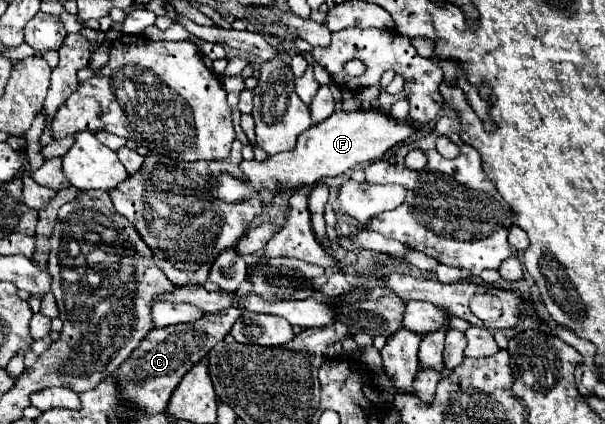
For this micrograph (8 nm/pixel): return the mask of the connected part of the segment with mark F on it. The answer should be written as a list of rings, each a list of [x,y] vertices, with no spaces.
[[[359,109],[353,113],[347,111],[335,111],[329,119],[313,125],[307,129],[293,151],[279,153],[273,157],[267,157],[267,161],[259,163],[243,161],[241,171],[247,175],[245,181],[235,179],[231,175],[221,177],[221,185],[215,185],[213,191],[217,193],[217,199],[225,203],[235,203],[251,193],[259,193],[261,187],[269,187],[273,193],[277,193],[277,187],[281,189],[293,189],[293,187],[311,187],[321,179],[343,175],[349,169],[355,169],[363,163],[371,163],[381,159],[391,147],[397,143],[403,143],[417,127],[411,123],[395,121],[387,111],[381,109]]]

